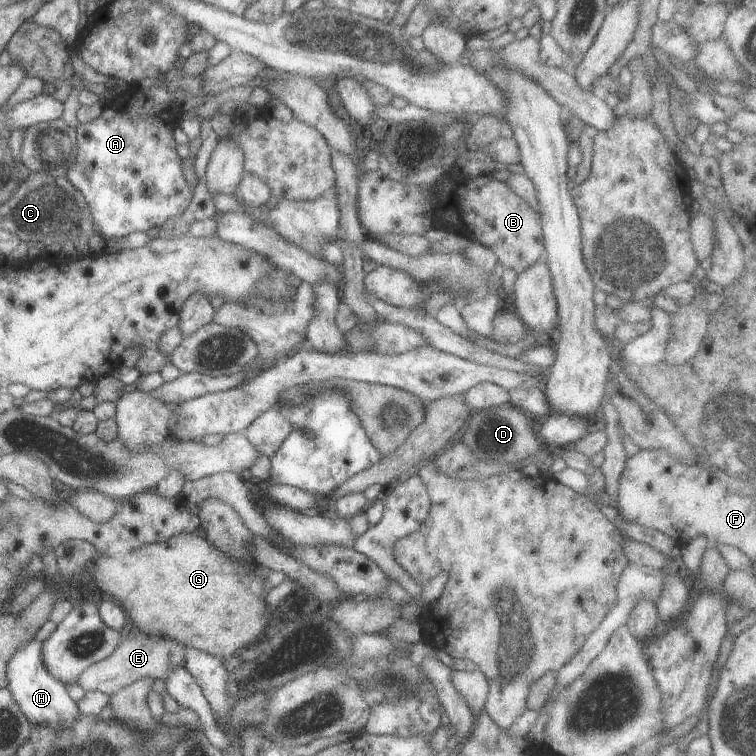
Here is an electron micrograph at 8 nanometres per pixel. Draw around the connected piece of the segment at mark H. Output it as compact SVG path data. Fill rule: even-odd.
M34 636L31 640L27 640L27 644L21 644L13 652L13 656L7 662L6 687L29 721L34 725L45 724L53 730L59 730L59 728L71 724L75 720L75 716L79 714L79 710L69 697L67 687L63 682L59 682L45 670L41 658L41 646L42 640Z

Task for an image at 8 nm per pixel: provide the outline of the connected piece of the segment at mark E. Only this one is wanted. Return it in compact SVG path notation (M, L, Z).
M151 635L122 639L109 656L99 662L91 664L87 670L83 670L83 672L77 676L77 682L73 682L73 684L81 686L84 691L97 690L109 697L120 688L132 686L132 684L139 679L150 682L151 680L159 678L159 680L164 681L165 676L167 676L175 666L184 668L183 647L184 646L177 641Z

